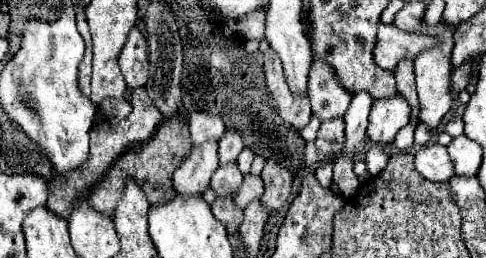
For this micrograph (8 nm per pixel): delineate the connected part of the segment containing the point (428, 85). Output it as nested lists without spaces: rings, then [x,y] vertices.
[[[448,28],[448,32],[444,36],[438,36],[440,46],[422,52],[420,56],[416,56],[414,60],[414,72],[416,72],[416,88],[418,88],[418,100],[420,100],[420,122],[424,122],[428,126],[428,130],[436,130],[442,122],[442,118],[446,116],[446,112],[452,106],[452,90],[450,90],[450,74],[452,74],[452,62],[450,62],[450,54],[452,54],[452,28]]]

